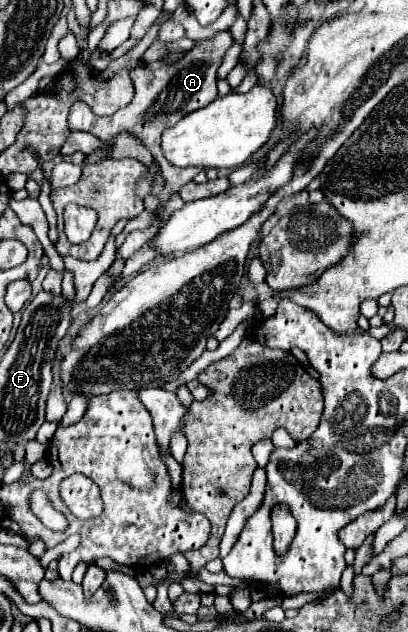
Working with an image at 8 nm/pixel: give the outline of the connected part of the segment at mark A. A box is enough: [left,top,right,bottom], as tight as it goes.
[50,32,232,206]

